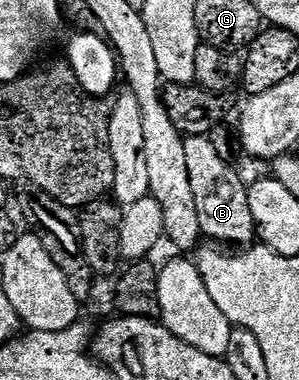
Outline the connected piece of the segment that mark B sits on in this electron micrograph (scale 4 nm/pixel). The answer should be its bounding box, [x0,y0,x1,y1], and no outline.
[184,136,256,246]

